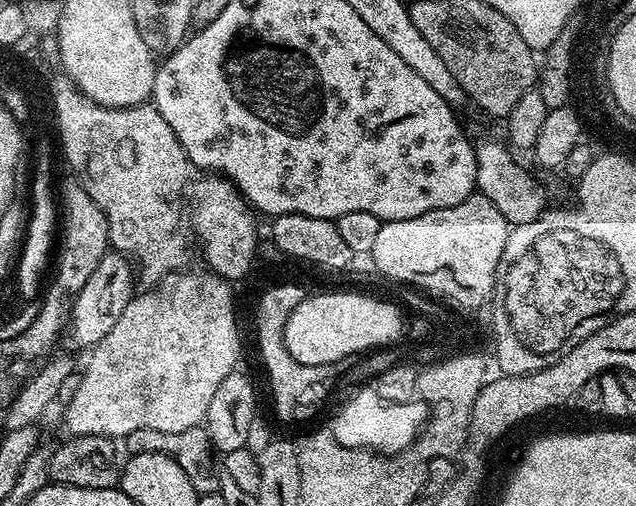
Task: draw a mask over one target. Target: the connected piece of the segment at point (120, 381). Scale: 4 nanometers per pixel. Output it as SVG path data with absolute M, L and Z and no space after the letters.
M182 269L165 275L152 289L134 294L123 309L123 317L115 321L115 329L88 352L85 371L80 372L81 384L75 397L64 404L65 427L70 436L105 435L114 441L135 433L135 429L159 429L159 433L183 433L183 429L200 427L211 406L211 397L223 377L238 366L241 335L237 332L237 311L233 308L233 291L220 275L200 275Z

